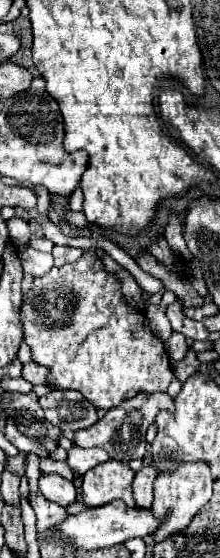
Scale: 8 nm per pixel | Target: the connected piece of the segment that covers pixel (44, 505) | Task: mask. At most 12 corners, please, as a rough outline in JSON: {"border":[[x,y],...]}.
{"border":[[29,492],[37,514],[37,532],[53,530],[67,510],[41,494]]}

